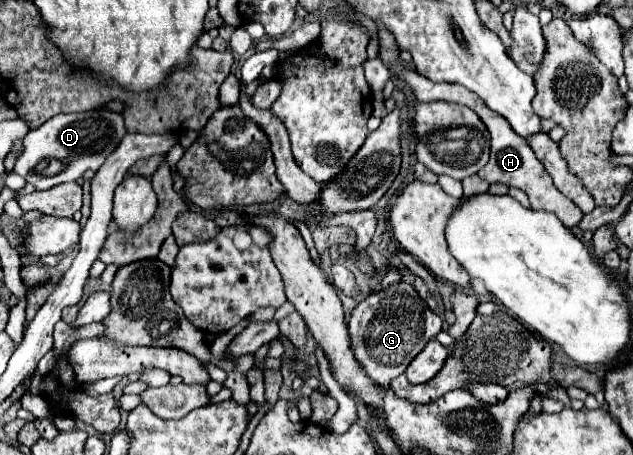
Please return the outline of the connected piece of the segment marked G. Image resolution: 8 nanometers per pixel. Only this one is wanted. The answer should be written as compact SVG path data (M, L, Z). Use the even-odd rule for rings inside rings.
M398 282L396 286L362 300L352 310L348 328L356 358L362 362L366 374L376 382L382 382L382 386L388 386L390 380L402 374L418 352L422 352L424 346L442 330L442 318L428 308L410 284Z

